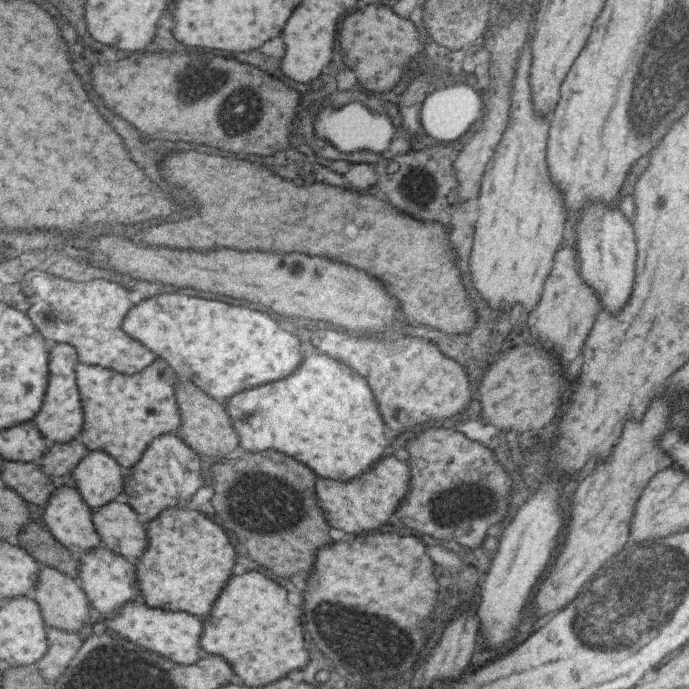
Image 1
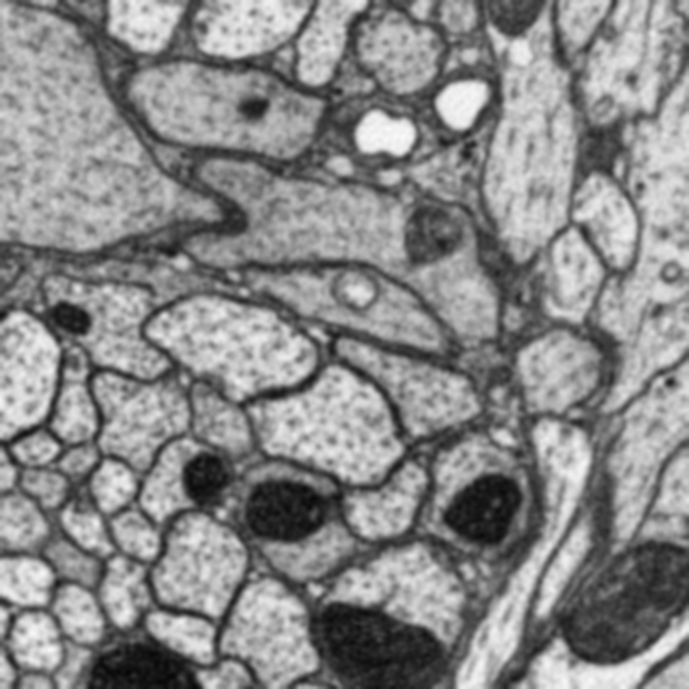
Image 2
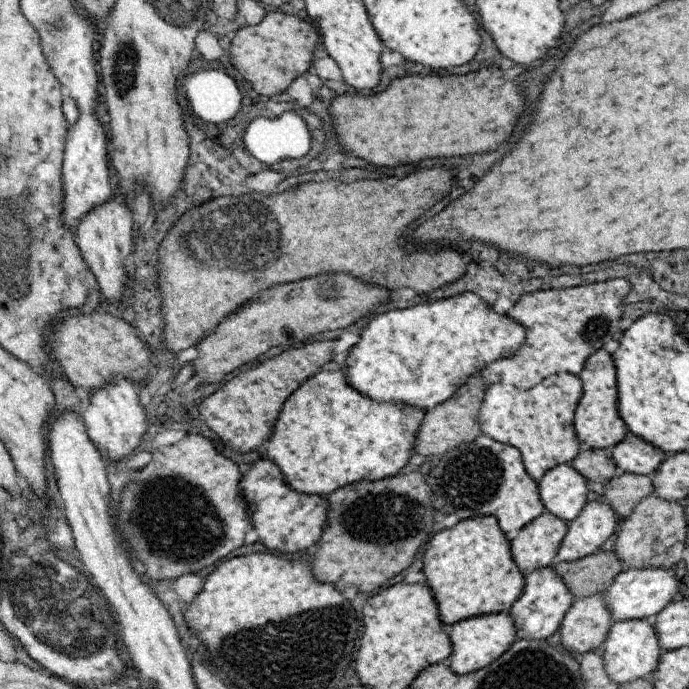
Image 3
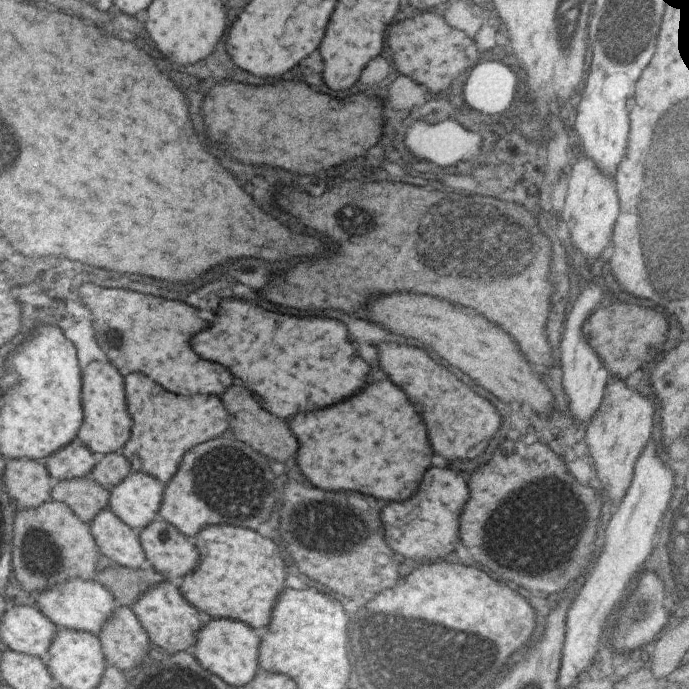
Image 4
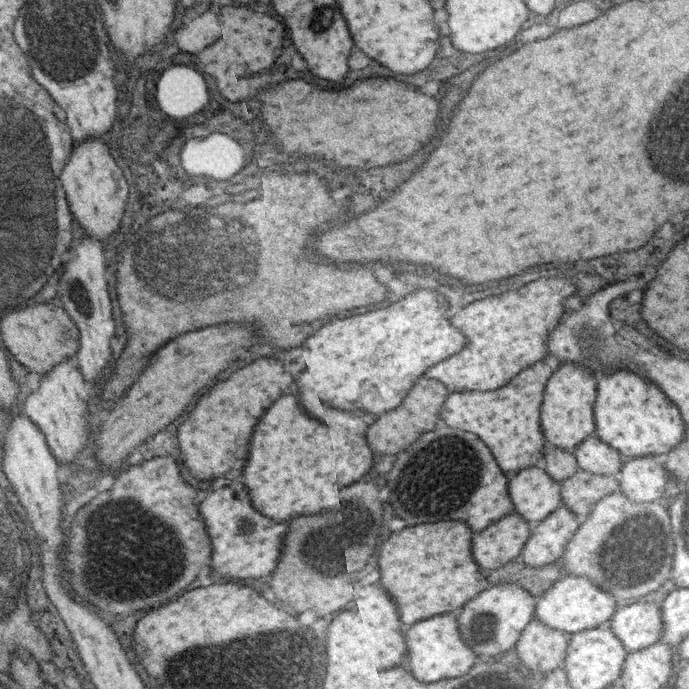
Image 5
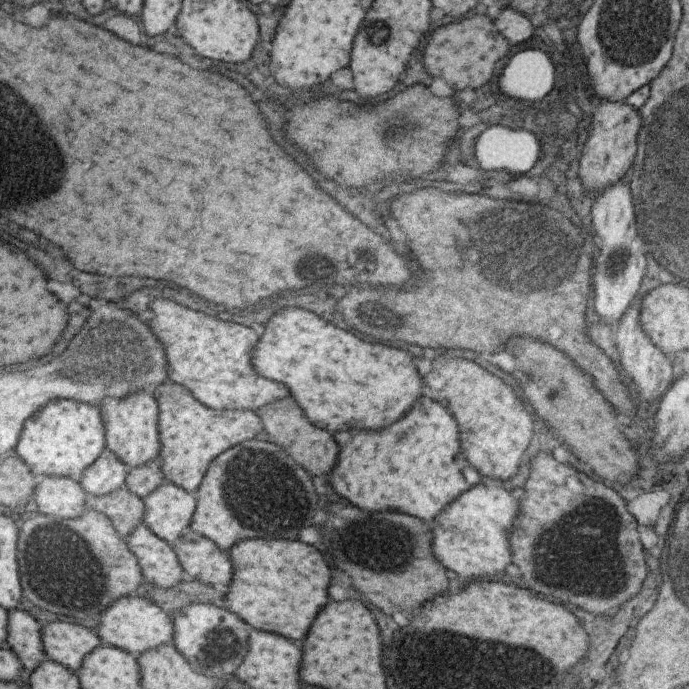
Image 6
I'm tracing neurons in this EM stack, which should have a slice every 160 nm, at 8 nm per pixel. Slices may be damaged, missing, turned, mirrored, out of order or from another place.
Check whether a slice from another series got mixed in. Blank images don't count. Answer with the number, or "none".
none

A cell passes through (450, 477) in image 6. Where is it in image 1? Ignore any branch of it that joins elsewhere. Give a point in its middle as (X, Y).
(324, 415)

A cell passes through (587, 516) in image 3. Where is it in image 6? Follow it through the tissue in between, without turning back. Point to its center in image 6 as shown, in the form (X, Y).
(159, 562)

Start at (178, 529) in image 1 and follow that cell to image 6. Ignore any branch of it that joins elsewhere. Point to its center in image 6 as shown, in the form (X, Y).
(278, 586)

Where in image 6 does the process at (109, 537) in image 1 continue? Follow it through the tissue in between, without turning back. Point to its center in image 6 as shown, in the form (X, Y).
(202, 560)

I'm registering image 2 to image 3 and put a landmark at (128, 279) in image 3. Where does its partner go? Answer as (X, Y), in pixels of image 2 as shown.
(560, 279)

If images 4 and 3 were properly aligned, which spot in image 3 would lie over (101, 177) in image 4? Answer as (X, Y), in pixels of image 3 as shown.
(587, 177)

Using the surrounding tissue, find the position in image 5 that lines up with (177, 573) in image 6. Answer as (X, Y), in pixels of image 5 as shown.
(509, 562)

